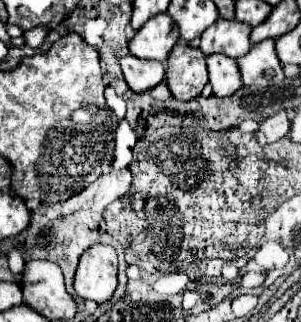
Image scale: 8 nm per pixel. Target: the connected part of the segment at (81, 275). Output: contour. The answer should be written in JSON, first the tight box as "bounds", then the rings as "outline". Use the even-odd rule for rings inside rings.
{"bounds":[74,245,118,303],"outline":[[[92,245],[82,257],[74,279],[74,291],[78,297],[106,303],[116,291],[118,257],[108,245]]]}

